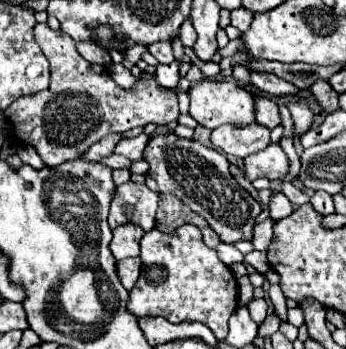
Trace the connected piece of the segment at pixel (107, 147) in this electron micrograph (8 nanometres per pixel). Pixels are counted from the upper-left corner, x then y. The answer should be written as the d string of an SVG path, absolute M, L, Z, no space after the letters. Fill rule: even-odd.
M109 135L109 137L103 137L97 145L93 145L91 149L89 149L89 153L85 153L85 157L83 159L89 159L89 161L99 161L101 157L105 157L105 155L111 155L113 153L113 149L115 149L115 145L121 141L123 137L119 137L119 135Z

